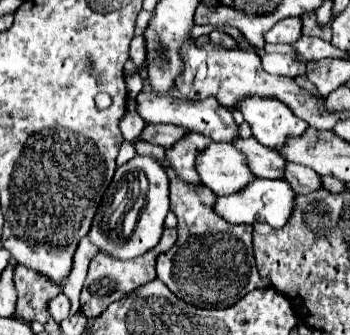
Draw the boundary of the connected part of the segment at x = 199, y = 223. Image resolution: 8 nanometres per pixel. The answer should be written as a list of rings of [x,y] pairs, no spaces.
[[[146,140],[136,142],[138,154],[152,154],[160,158],[168,170],[170,178],[170,210],[178,218],[178,240],[176,244],[156,258],[158,278],[182,300],[198,304],[202,308],[228,308],[244,298],[254,288],[264,288],[264,282],[258,276],[254,254],[252,254],[252,226],[250,224],[232,224],[216,214],[216,194],[204,186],[190,186],[172,174],[166,164],[164,148],[148,144]]]

